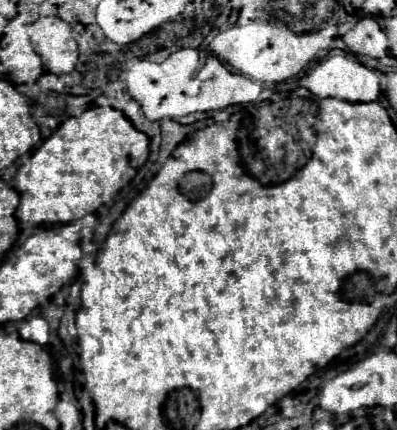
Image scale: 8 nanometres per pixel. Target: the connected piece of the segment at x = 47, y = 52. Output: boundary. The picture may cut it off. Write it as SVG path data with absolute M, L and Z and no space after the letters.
M38 17L32 25L30 39L46 71L54 75L68 75L74 69L78 45L72 37L70 25L60 17Z

